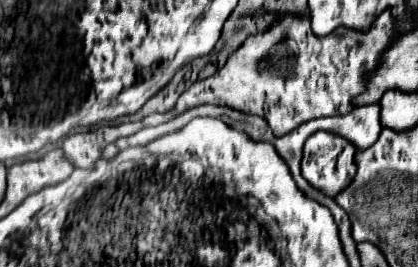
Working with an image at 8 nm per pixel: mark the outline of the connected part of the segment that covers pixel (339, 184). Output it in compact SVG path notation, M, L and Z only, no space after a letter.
M317 131L315 135L311 135L307 141L305 141L305 147L303 147L303 161L301 161L301 173L303 177L319 187L323 193L327 193L329 197L335 197L337 193L341 193L355 177L355 147L335 135L335 133L327 133L327 131Z

